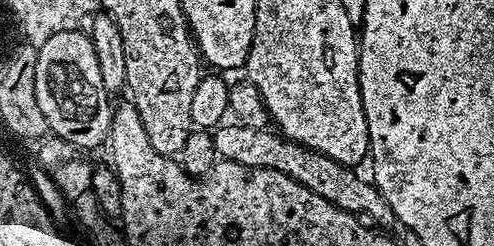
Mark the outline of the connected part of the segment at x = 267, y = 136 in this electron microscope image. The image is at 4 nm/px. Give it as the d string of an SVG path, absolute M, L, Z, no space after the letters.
M236 121L230 122L230 124L230 127L218 126L212 132L214 153L224 162L275 169L279 173L299 181L299 185L311 189L311 193L319 193L319 197L323 197L331 205L349 211L352 215L364 217L366 220L374 219L374 221L369 221L376 224L378 228L389 229L389 226L394 226L395 220L391 205L387 205L387 201L380 191L368 178L360 179L354 168L344 167L339 161L331 161L331 157L318 151L312 151L309 147L303 147L285 138L276 130L243 127Z

